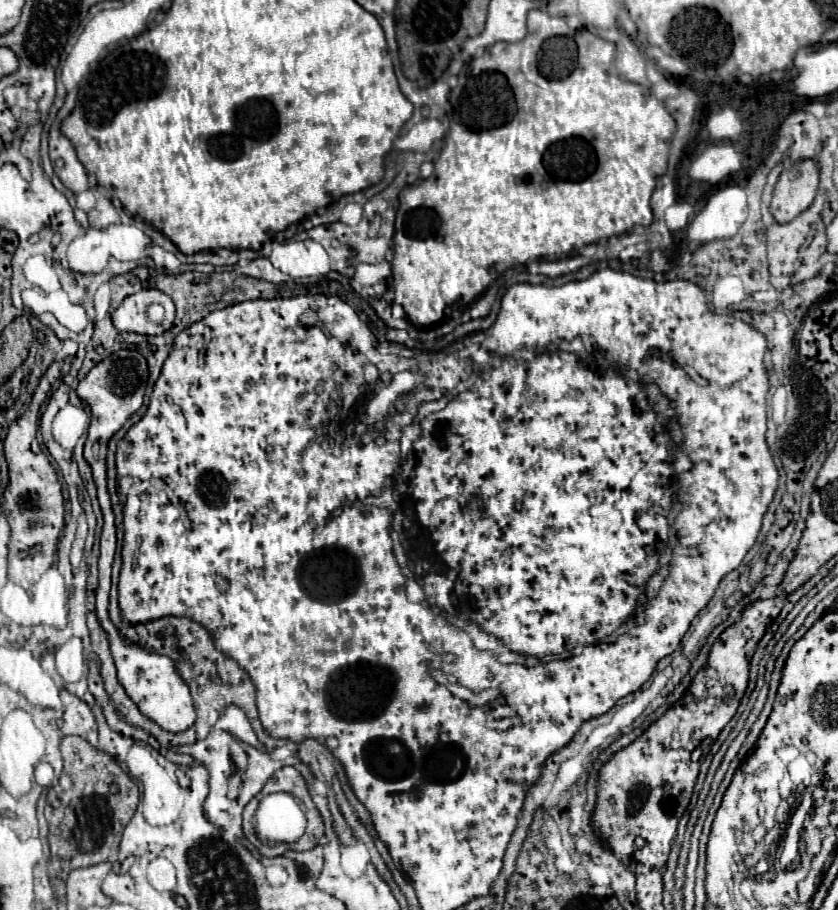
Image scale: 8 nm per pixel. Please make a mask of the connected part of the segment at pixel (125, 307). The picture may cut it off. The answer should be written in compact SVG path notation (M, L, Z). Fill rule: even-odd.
M142 289L134 295L128 295L122 305L112 313L112 321L118 331L132 331L142 335L160 335L170 329L176 309L172 299L158 289ZM150 303L160 303L164 309L161 323L155 324L146 317L146 307Z

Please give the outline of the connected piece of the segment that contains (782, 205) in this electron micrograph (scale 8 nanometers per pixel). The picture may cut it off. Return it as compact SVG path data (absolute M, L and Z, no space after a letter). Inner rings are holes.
M814 159L790 163L778 177L770 211L778 223L788 223L810 207L818 189L820 169Z

